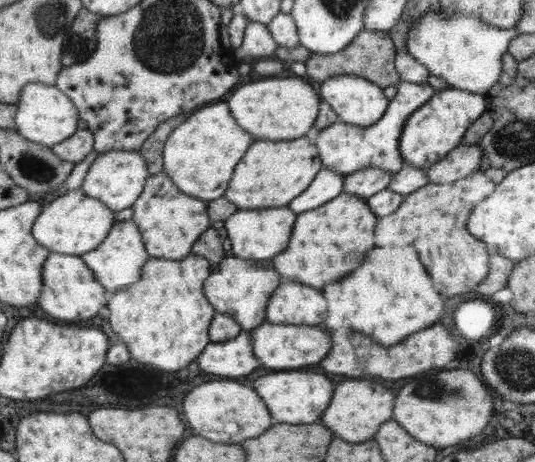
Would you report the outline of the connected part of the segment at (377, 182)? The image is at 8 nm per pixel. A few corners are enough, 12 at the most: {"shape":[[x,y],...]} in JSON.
{"shape":[[378,168],[346,174],[343,191],[372,197],[392,174]]}

